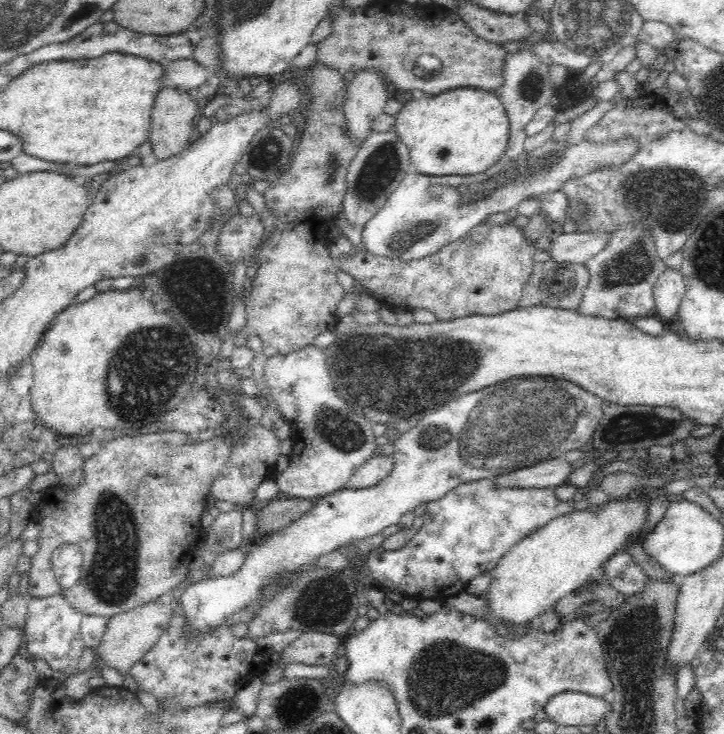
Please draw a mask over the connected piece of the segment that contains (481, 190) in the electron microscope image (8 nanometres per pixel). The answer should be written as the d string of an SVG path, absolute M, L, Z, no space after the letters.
M624 137L616 139L614 142L590 143L584 140L577 145L569 146L564 142L552 143L546 141L541 147L530 152L524 151L512 163L509 164L502 157L494 166L486 172L473 174L470 176L444 175L430 176L420 174L413 169L404 175L400 186L388 196L384 206L376 211L376 214L369 218L362 227L361 240L366 248L366 254L372 254L378 258L396 258L403 262L419 261L422 258L432 256L440 250L468 234L472 228L480 223L484 223L484 218L494 212L506 212L510 208L515 208L517 203L536 196L536 194L546 194L548 192L557 193L558 188L568 182L570 178L576 178L580 174L604 168L604 166L618 166L632 158L636 152L636 139Z

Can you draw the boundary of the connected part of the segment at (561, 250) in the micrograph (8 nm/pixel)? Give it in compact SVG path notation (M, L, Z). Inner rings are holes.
M604 231L562 233L549 242L550 260L561 264L585 264L606 247L609 235Z

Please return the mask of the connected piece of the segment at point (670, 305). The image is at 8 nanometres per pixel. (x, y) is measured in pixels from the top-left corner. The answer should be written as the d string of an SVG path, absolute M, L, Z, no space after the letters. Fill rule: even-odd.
M666 270L654 286L655 312L653 316L667 327L677 320L681 300L685 294L685 283L679 270Z

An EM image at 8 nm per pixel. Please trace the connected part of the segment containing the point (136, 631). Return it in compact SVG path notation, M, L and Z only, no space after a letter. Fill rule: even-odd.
M178 599L162 603L154 600L148 604L136 606L132 610L108 617L106 632L104 632L102 642L98 644L97 648L104 664L110 668L116 668L121 675L128 673L130 667L156 644L160 635L168 628L170 619L174 614L177 614L178 604L180 604Z

